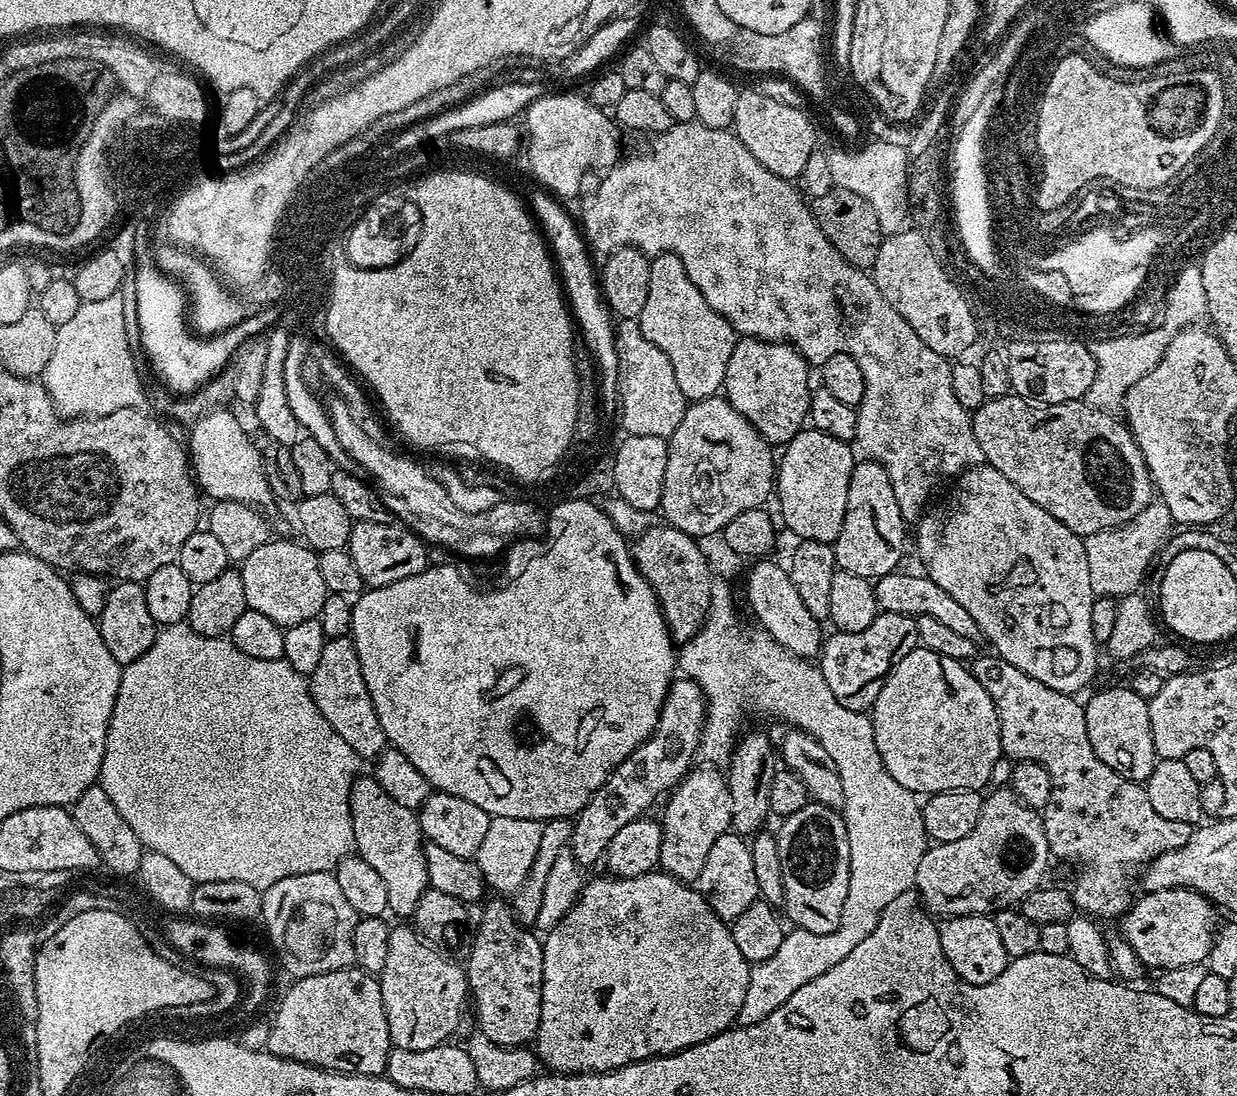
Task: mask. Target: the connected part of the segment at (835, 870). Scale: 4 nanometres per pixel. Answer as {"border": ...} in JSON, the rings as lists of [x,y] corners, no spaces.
{"border":[[[809,802],[798,814],[783,817],[781,824],[775,837],[782,858],[783,915],[810,934],[830,934],[842,922],[850,886],[850,842],[843,815],[825,804]]]}

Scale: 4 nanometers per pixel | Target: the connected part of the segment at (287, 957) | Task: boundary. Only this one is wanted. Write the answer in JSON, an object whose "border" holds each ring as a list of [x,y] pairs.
{"border":[[[332,872],[294,874],[290,878],[282,878],[282,882],[274,882],[274,886],[263,889],[262,895],[264,901],[260,907],[260,920],[281,966],[289,972],[289,977],[317,976],[355,965],[354,926],[358,917],[354,906],[346,902]]]}

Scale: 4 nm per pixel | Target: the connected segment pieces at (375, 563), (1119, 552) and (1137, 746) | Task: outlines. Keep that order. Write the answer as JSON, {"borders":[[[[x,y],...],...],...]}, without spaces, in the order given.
{"borders":[[[[362,522],[353,523],[348,539],[348,553],[354,558],[358,574],[368,588],[390,586],[390,582],[402,582],[414,574],[422,574],[430,567],[428,548],[413,529],[399,522]]],[[[1158,498],[1153,499],[1134,519],[1116,528],[1107,528],[1098,534],[1083,537],[1086,562],[1090,566],[1090,590],[1093,597],[1110,596],[1119,598],[1130,596],[1144,580],[1148,567],[1160,555],[1160,549],[1174,531],[1170,510]]],[[[1130,686],[1104,688],[1093,694],[1084,704],[1086,734],[1094,754],[1110,770],[1122,774],[1122,778],[1137,782],[1147,781],[1158,759],[1154,750],[1154,738],[1150,734],[1150,710],[1148,701],[1138,698]]]]}

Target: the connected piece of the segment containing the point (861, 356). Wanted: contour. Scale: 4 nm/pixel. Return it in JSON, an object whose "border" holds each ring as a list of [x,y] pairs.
{"border":[[[699,122],[673,124],[670,130],[659,133],[653,140],[656,141],[652,144],[652,152],[640,152],[629,160],[621,159],[619,163],[603,173],[604,181],[601,182],[596,197],[589,202],[588,209],[584,212],[584,224],[582,220],[587,243],[595,251],[597,248],[598,251],[604,252],[603,254],[608,254],[613,250],[629,247],[649,257],[658,256],[661,252],[672,252],[682,262],[682,266],[686,266],[686,274],[690,282],[694,282],[702,298],[706,298],[706,302],[714,311],[731,322],[733,329],[741,337],[755,336],[758,340],[787,342],[812,366],[824,364],[826,358],[830,358],[836,352],[850,354],[850,358],[858,362],[864,375],[864,397],[856,413],[858,430],[855,443],[858,448],[860,444],[861,450],[864,451],[863,455],[867,459],[876,460],[886,470],[886,474],[890,474],[890,482],[894,486],[894,498],[898,498],[898,506],[902,510],[905,521],[915,521],[925,511],[924,503],[928,500],[928,491],[939,476],[956,478],[961,472],[984,463],[978,438],[974,438],[971,415],[959,404],[958,398],[954,395],[954,386],[950,386],[952,364],[945,357],[930,350],[930,346],[926,346],[926,342],[922,342],[922,338],[914,334],[910,322],[906,322],[906,318],[902,318],[902,314],[898,314],[898,310],[894,310],[894,306],[886,302],[886,298],[878,290],[876,281],[865,269],[854,267],[842,258],[842,254],[838,254],[838,250],[834,250],[826,234],[822,234],[822,230],[816,225],[811,207],[806,203],[805,197],[789,181],[770,174],[770,170],[766,170],[766,166],[762,166],[762,162],[758,162],[758,158],[754,158],[754,154],[750,154],[746,146],[742,146],[742,142],[731,130],[711,128]]]}

